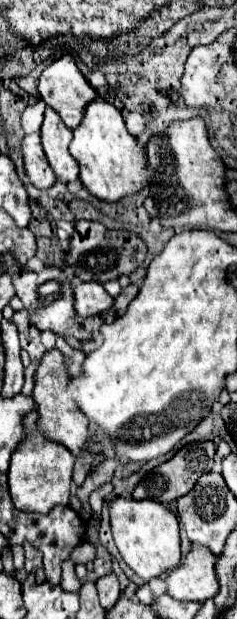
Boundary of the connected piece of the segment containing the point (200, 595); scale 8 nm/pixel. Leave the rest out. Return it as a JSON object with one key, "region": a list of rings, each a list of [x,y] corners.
{"region":[[[195,547],[187,553],[181,565],[167,575],[167,595],[179,601],[203,603],[217,595],[219,585],[215,579],[215,555],[207,547]]]}

